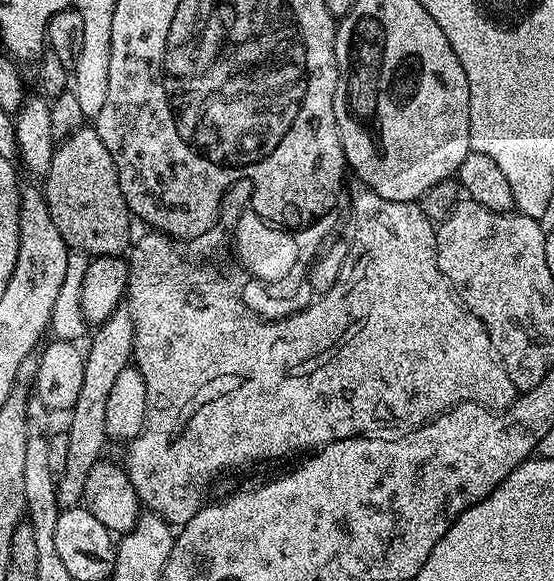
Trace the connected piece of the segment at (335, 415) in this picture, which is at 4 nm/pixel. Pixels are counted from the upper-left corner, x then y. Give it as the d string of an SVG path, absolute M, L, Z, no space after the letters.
M354 179L349 182L354 192L354 206L358 212L358 241L354 241L354 253L350 253L350 261L346 261L346 270L342 272L342 281L338 289L322 301L322 305L314 305L310 313L302 313L302 317L294 317L294 321L282 321L282 325L262 325L242 309L240 301L234 301L230 290L222 283L220 275L223 270L213 264L183 264L175 256L174 249L166 244L153 231L146 231L142 238L135 240L128 250L128 287L126 297L128 308L134 320L134 356L132 365L143 376L147 388L146 421L142 430L129 442L130 450L126 453L124 470L130 477L132 487L141 504L151 513L157 513L171 526L181 527L207 504L206 492L210 489L214 477L226 473L229 469L238 469L241 465L250 465L253 461L270 461L273 457L286 457L289 453L298 453L301 449L317 451L323 445L331 445L334 441L349 437L369 437L382 435L387 431L409 431L425 425L433 417L454 405L467 401L483 405L485 409L501 411L508 408L516 400L516 390L512 379L508 379L508 371L502 366L502 360L492 347L492 339L470 310L458 299L457 292L450 280L444 276L436 259L435 222L429 221L420 211L418 204L412 201L393 201L376 195L367 185Z

